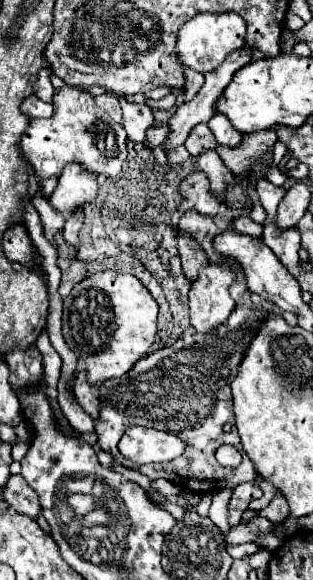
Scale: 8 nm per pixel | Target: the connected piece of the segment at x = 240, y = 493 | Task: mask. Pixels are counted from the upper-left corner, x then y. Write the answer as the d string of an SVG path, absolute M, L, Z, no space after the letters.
M240 483L234 489L228 505L228 517L232 525L238 525L242 521L242 513L248 509L248 503L256 497L262 497L262 491L256 483Z

